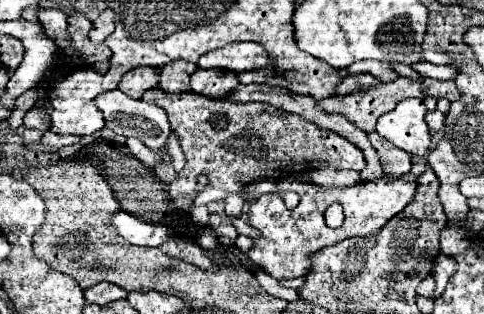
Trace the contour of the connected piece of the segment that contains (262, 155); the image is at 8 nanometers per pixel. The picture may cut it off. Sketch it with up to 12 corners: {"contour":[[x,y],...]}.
{"contour":[[143,94],[167,112],[185,166],[239,190],[321,166],[365,168],[347,138],[269,104]]}

